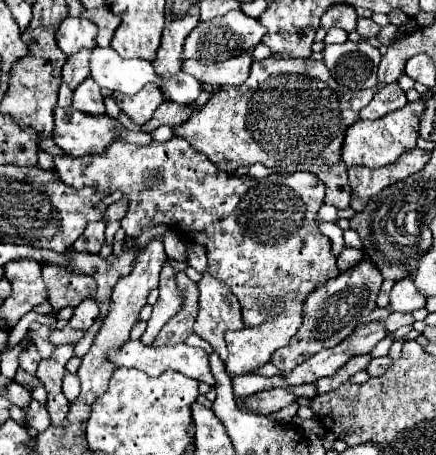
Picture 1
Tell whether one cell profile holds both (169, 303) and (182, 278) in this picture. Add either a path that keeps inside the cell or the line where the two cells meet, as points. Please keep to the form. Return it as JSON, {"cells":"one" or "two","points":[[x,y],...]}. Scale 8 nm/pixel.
{"cells":"two","points":[[153,345],[163,326],[177,314],[183,305],[182,294],[176,285],[176,273]]}

